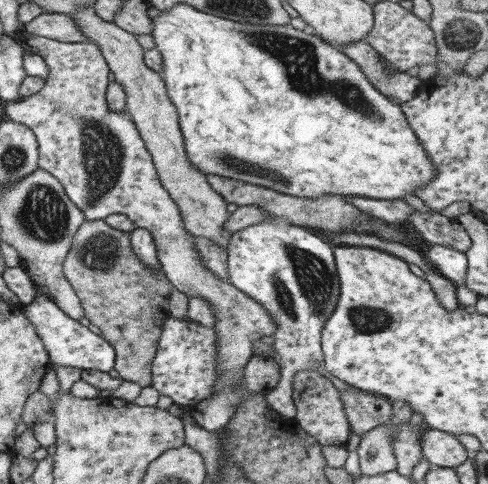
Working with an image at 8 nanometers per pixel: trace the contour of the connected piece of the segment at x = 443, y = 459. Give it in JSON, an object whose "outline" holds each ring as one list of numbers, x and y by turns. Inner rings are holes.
{"outline":[[426,427,420,432,420,448,421,456,438,467,456,468,470,456,456,437]]}

